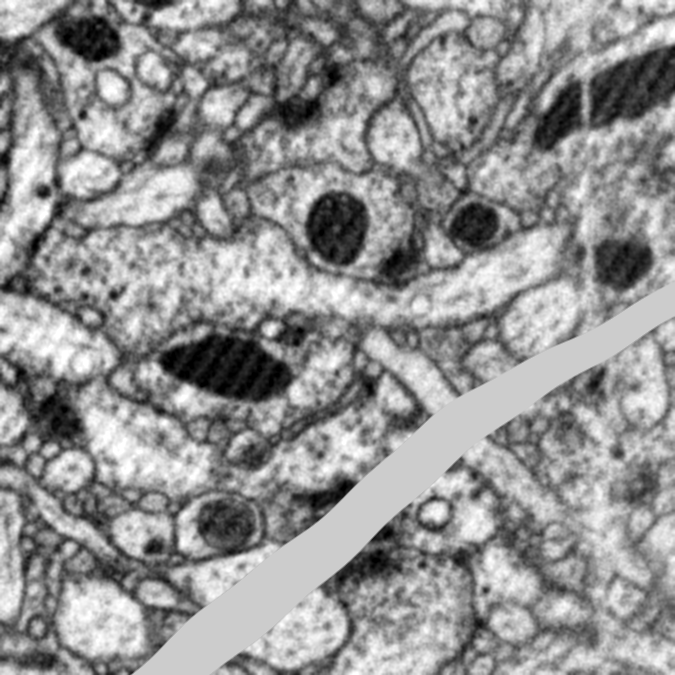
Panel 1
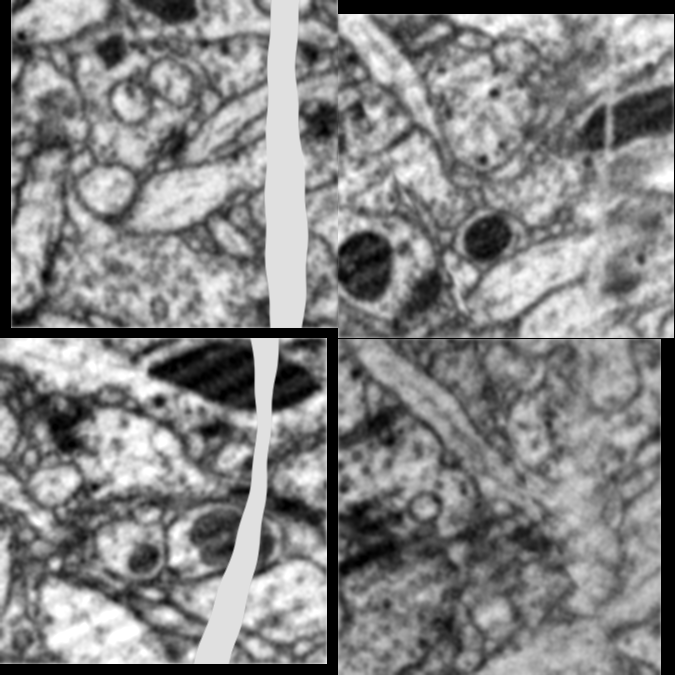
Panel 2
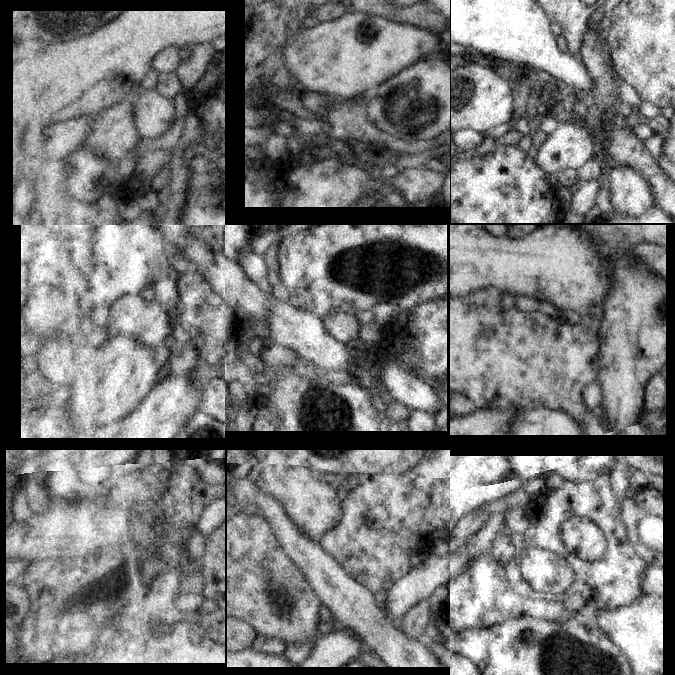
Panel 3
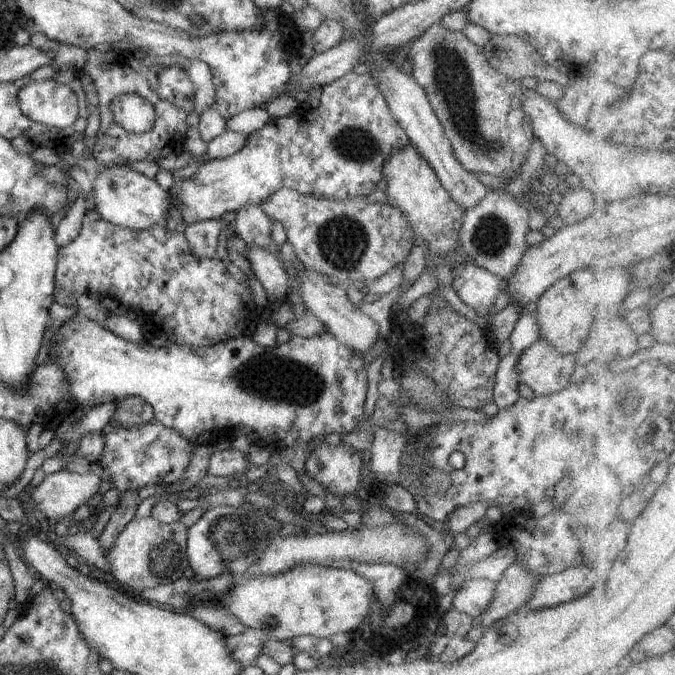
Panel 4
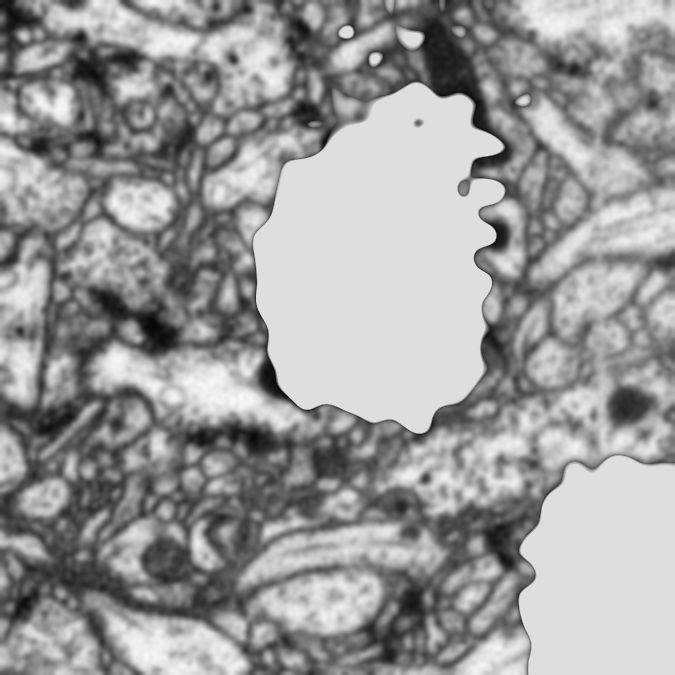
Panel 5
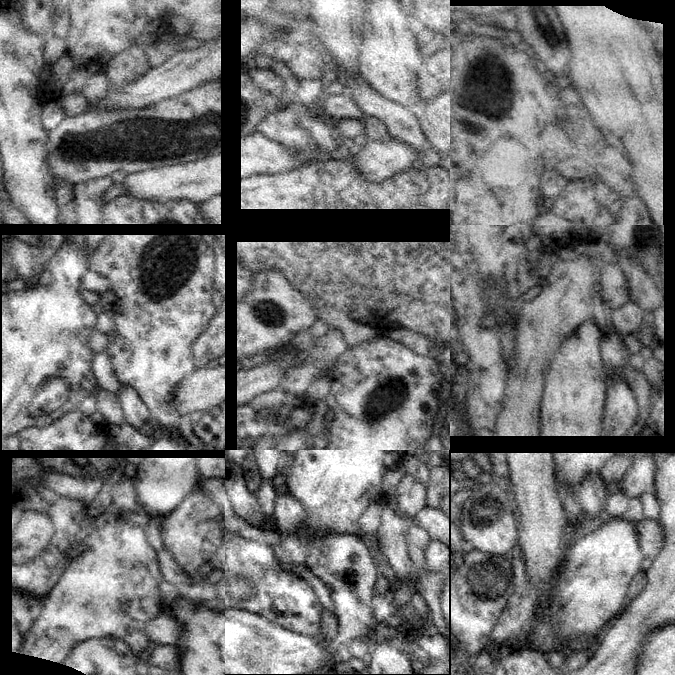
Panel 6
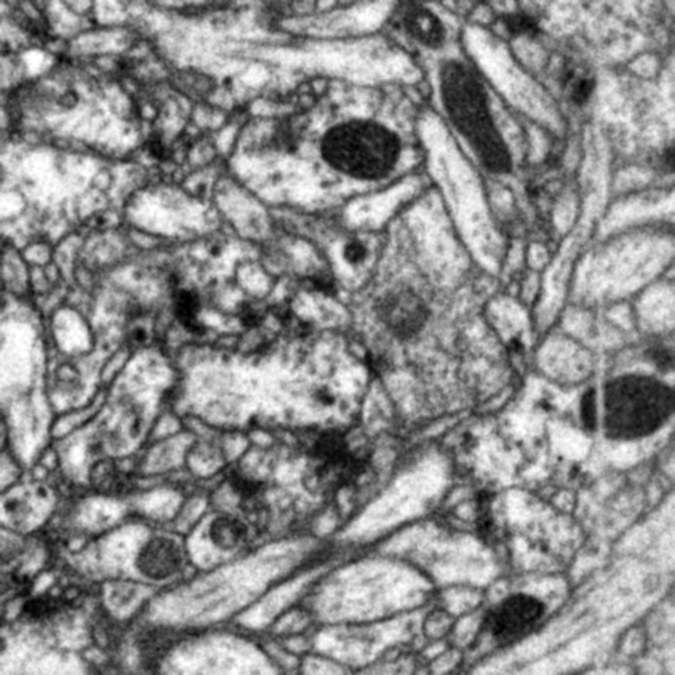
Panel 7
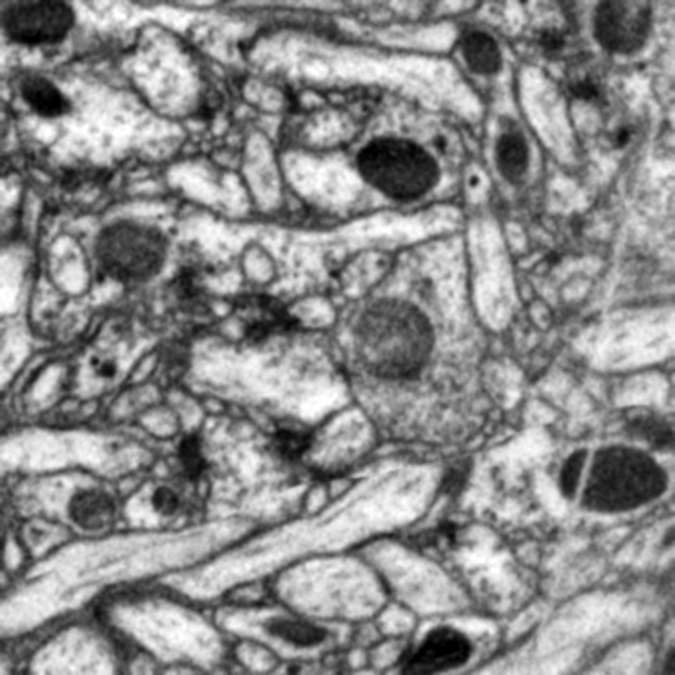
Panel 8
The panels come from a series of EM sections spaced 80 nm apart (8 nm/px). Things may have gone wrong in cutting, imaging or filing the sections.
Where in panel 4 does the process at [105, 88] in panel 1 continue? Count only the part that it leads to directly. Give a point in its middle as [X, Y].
[134, 115]

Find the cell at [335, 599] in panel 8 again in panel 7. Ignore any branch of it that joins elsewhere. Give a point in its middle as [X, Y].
[369, 589]

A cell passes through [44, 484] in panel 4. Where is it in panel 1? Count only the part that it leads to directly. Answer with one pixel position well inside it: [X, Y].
[74, 470]

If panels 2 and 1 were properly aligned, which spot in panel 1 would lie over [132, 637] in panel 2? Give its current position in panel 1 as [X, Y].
[145, 621]

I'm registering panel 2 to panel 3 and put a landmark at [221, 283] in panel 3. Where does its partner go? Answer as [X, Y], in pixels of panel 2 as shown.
[452, 410]

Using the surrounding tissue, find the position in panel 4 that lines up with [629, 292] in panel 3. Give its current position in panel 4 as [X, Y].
[16, 325]

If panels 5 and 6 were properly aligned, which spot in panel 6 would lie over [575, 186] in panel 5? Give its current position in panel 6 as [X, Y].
[289, 47]

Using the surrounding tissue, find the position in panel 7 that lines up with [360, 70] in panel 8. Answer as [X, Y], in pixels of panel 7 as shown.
[301, 66]

